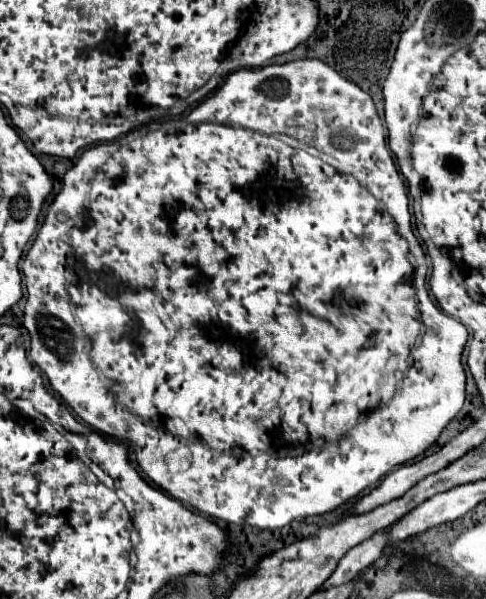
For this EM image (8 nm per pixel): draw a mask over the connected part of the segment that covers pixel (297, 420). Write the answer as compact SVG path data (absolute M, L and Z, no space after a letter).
M300 59L300 61L292 61L292 63L282 63L282 65L276 65L276 63L266 65L262 69L260 67L238 69L224 81L224 85L214 95L204 99L186 117L170 117L164 121L154 121L154 123L148 123L148 125L142 125L142 127L130 131L128 135L124 135L112 143L98 143L98 145L86 149L80 155L78 163L72 169L68 169L62 183L64 183L62 191L54 197L52 205L48 207L46 219L36 235L36 241L32 243L30 251L25 253L18 263L18 268L26 279L26 289L28 289L28 301L26 301L26 309L24 309L24 327L28 329L30 339L32 339L30 357L48 375L50 387L64 399L64 403L68 403L74 409L74 413L82 421L86 421L92 429L96 429L100 433L112 435L120 441L128 441L132 445L132 451L134 451L136 461L142 467L142 471L156 485L160 485L164 491L168 491L174 499L184 501L184 503L192 505L196 511L200 511L208 517L226 521L226 523L246 523L246 525L252 525L258 529L280 529L280 527L292 523L294 519L334 511L336 507L340 507L346 501L360 495L364 489L378 483L384 475L388 475L388 471L422 455L438 439L442 429L460 411L460 407L464 403L464 387L466 387L466 375L464 375L464 369L460 363L460 355L462 355L462 349L468 339L466 327L460 321L448 317L444 311L440 311L428 297L426 255L419 240L412 232L412 217L410 209L408 209L410 201L406 185L404 185L403 176L392 158L388 145L386 145L384 127L382 127L382 121L378 117L372 97L366 91L362 91L356 83L350 83L344 77L340 77L324 61Z

